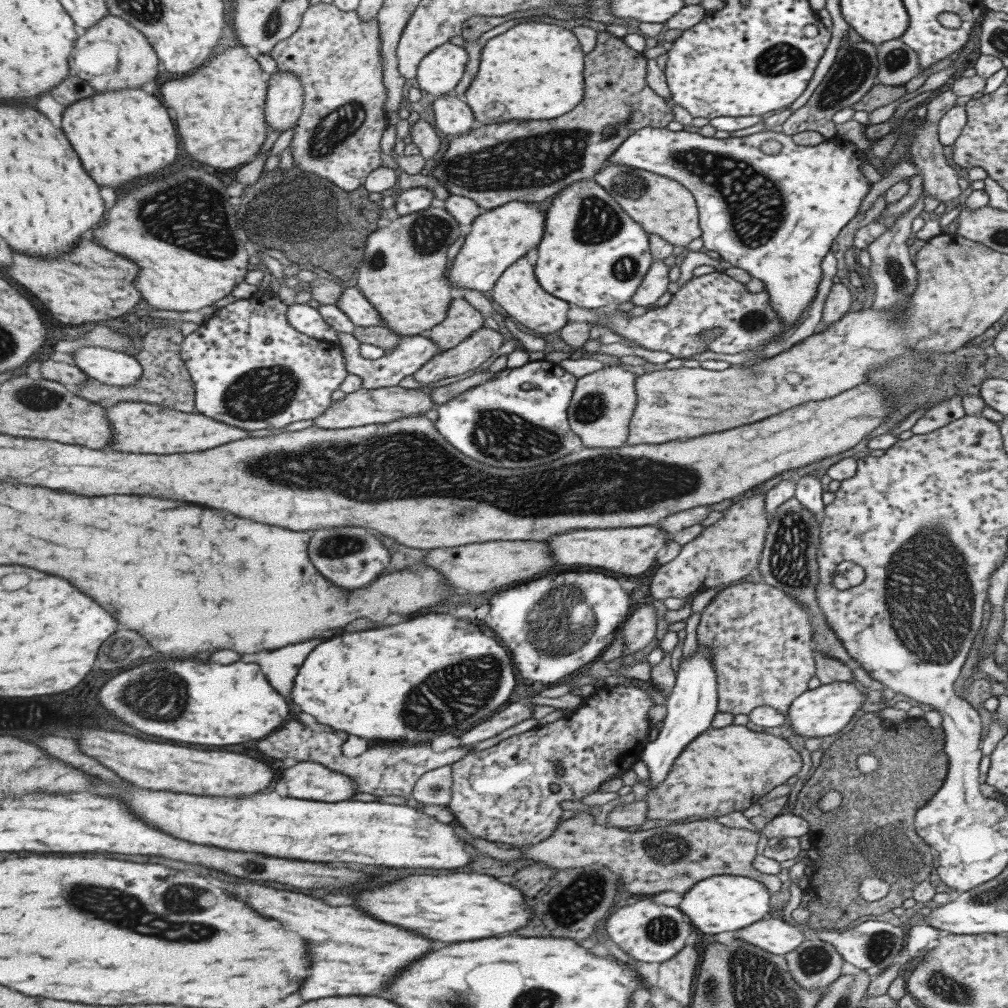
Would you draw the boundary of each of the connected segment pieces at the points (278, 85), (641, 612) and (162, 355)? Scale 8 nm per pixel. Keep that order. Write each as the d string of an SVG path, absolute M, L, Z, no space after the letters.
M279 71L269 75L269 88L267 101L265 102L265 123L269 132L277 131L279 134L289 128L293 128L300 119L304 107L304 91L300 79L291 71Z
M642 604L622 623L623 655L637 653L649 644L655 634L657 614L653 604Z
M170 322L166 327L153 329L142 339L142 349L135 358L144 368L143 377L131 386L113 386L97 379L89 378L82 386L75 388L75 392L83 398L96 402L108 409L118 402L148 402L163 405L170 409L177 409L184 413L195 413L196 410L196 382L193 380L186 362L181 358L181 349L185 340L185 333L181 326Z

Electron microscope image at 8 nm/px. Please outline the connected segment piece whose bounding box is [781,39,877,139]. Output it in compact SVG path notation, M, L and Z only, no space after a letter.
M849 40L836 51L836 57L829 67L826 75L814 89L807 102L797 108L785 122L781 124L781 133L790 138L804 131L813 131L823 138L829 139L835 136L832 117L835 112L855 104L875 84L876 80L876 45L866 40Z

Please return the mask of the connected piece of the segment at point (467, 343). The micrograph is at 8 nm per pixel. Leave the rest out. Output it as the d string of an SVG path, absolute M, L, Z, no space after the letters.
M482 326L458 342L457 346L440 351L430 358L412 374L412 379L425 387L443 378L459 376L485 362L503 342L503 336L497 330Z

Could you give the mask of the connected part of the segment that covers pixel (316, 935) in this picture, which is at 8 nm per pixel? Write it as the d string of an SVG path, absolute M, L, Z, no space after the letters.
M247 882L237 884L235 898L251 904L261 916L279 920L285 928L301 934L309 942L313 970L297 992L303 1000L315 1000L333 994L379 994L385 990L395 972L433 950L433 946L445 946L421 938L409 930L377 922L351 905L327 906L321 900L295 892L281 892Z

